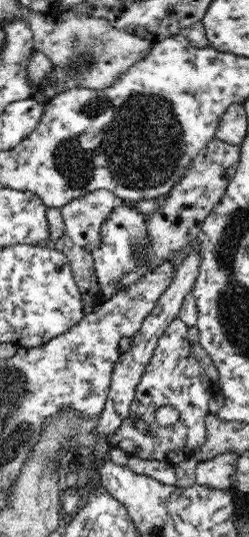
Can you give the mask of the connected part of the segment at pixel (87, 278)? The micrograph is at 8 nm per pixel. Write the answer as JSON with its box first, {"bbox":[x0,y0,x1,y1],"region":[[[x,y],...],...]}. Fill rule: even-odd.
{"bbox":[54,234,104,314],"region":[[[63,234],[58,239],[54,248],[62,251],[70,261],[74,281],[82,293],[84,314],[94,312],[104,301],[98,279],[96,279],[92,252],[88,248],[76,245],[67,234]]]}

